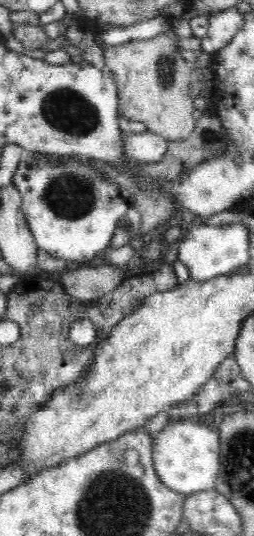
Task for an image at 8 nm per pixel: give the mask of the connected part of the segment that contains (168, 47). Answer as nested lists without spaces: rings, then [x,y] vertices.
[[[171,28],[151,39],[109,46],[104,51],[105,67],[111,69],[117,84],[120,117],[144,123],[147,130],[169,142],[186,139],[196,126],[193,110],[197,104],[189,96],[189,83],[196,75],[181,56],[177,38]]]

